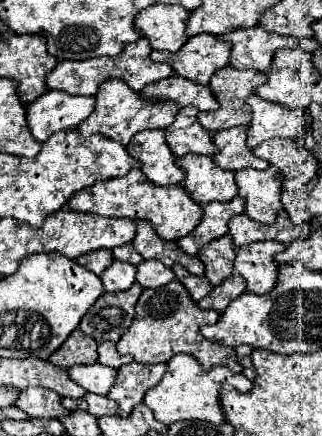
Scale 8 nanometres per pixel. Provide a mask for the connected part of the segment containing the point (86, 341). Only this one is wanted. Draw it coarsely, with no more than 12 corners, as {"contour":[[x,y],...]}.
{"contour":[[76,329],[48,361],[62,369],[98,361],[98,343]]}

